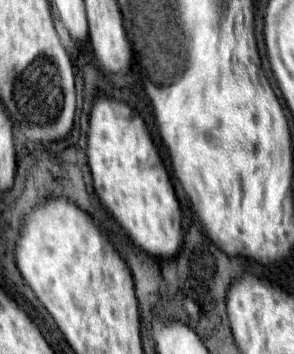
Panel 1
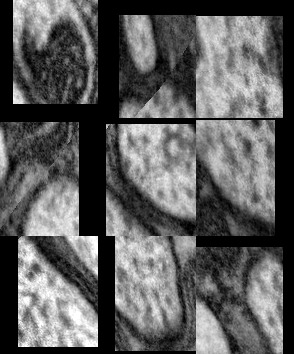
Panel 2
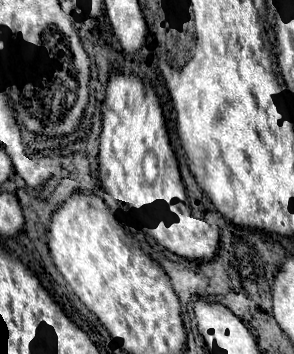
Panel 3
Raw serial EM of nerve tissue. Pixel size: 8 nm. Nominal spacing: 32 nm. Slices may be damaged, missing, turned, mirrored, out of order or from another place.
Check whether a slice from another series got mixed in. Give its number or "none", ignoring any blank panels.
none

